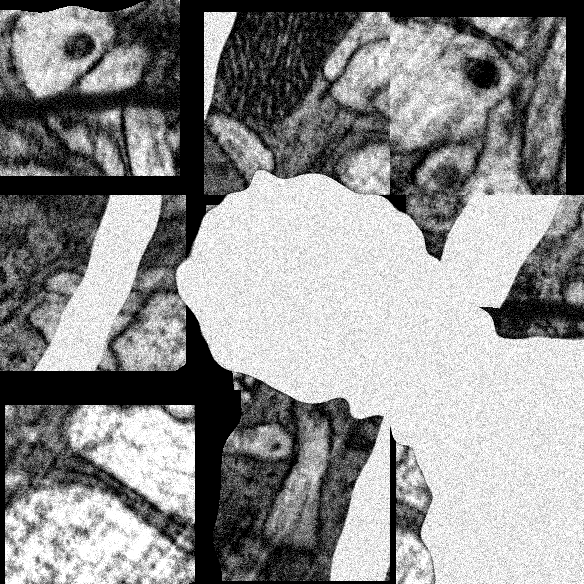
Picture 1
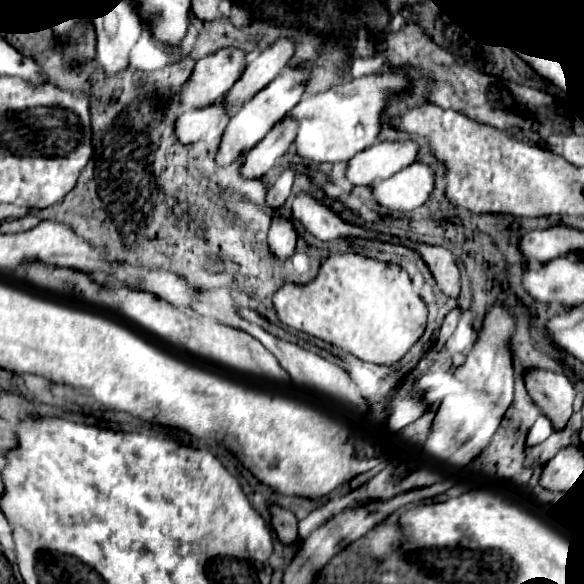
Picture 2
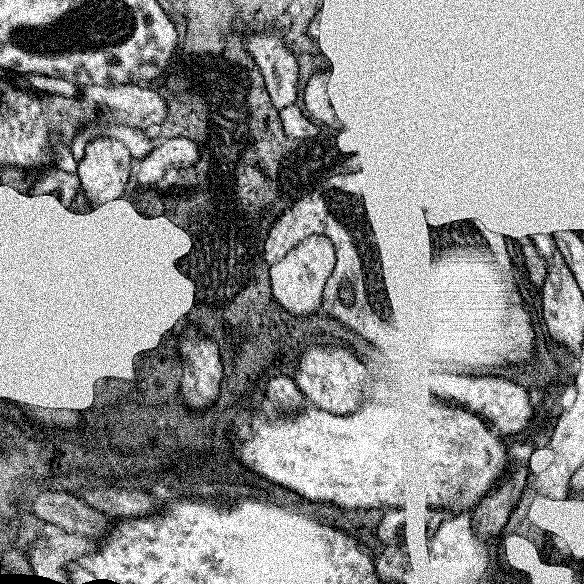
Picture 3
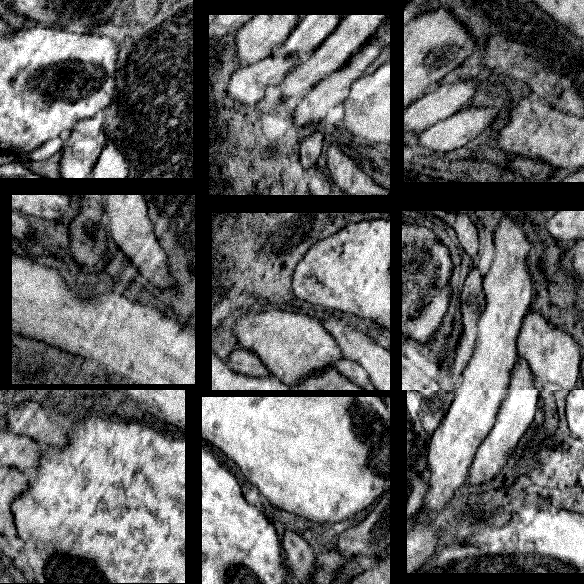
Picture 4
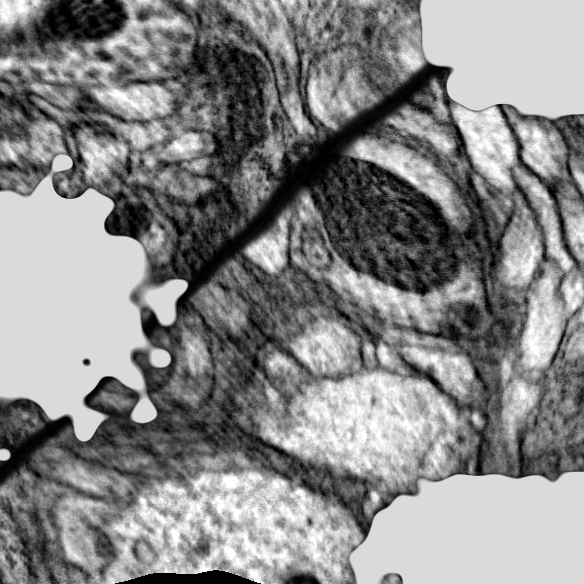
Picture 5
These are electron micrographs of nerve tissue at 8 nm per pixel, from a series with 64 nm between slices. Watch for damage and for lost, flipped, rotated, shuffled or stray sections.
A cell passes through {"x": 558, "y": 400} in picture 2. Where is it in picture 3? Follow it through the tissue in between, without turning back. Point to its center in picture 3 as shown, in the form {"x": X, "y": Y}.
{"x": 576, "y": 254}

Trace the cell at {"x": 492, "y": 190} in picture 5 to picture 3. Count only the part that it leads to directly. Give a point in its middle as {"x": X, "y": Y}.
{"x": 536, "y": 264}

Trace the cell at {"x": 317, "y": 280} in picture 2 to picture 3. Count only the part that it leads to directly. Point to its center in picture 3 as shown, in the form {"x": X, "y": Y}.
{"x": 449, "y": 248}

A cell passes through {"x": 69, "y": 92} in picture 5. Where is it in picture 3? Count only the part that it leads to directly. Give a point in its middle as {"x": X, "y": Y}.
{"x": 52, "y": 85}

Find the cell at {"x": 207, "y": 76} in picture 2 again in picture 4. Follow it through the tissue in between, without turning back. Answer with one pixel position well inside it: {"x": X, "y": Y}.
{"x": 276, "y": 21}

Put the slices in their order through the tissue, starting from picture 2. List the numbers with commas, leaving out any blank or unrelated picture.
2, 4, 1, 3, 5

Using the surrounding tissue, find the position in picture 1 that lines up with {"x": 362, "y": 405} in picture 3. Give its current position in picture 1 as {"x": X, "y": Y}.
{"x": 400, "y": 32}

